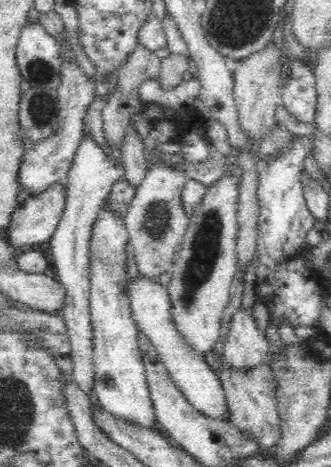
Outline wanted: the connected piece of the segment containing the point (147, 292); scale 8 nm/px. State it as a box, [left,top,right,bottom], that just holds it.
[129,278,227,419]

